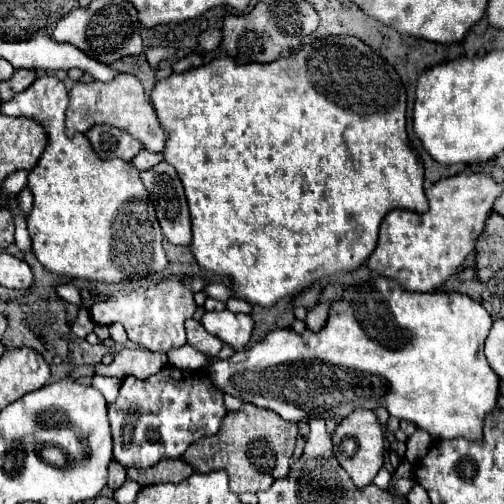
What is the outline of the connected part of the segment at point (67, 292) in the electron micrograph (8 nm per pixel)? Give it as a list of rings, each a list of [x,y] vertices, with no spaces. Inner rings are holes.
[[[70,282],[58,284],[58,286],[54,286],[54,290],[56,290],[56,294],[58,294],[60,298],[64,298],[66,302],[70,302],[70,304],[74,304],[74,306],[82,306],[80,294],[78,294],[78,290],[76,290],[74,284],[70,284]]]

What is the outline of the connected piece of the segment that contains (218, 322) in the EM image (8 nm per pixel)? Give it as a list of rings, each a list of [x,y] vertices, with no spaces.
[[[230,310],[206,312],[202,326],[224,344],[230,344],[234,350],[242,350],[252,336],[254,318],[250,314],[234,314]]]

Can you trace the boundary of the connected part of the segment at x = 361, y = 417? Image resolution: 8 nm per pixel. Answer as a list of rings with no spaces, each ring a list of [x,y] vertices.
[[[372,410],[352,412],[338,424],[332,442],[334,442],[334,454],[340,466],[350,474],[352,482],[360,488],[370,484],[384,464],[384,430],[378,416]]]

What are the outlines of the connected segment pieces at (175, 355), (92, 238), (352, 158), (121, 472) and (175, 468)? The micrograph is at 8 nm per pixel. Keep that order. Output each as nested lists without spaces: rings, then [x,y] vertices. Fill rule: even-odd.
[[[184,344],[184,346],[168,352],[168,362],[176,368],[182,368],[182,370],[200,370],[200,368],[206,368],[208,364],[212,364],[214,360],[216,358],[204,356],[204,352],[198,352],[190,344]]]
[[[40,76],[24,92],[2,104],[2,112],[6,116],[28,116],[36,122],[40,120],[40,124],[48,128],[48,146],[28,176],[28,188],[34,194],[34,204],[26,218],[28,234],[32,238],[32,252],[46,270],[58,276],[84,278],[88,282],[122,282],[142,278],[152,272],[162,272],[168,266],[168,258],[162,250],[162,230],[155,210],[148,202],[148,192],[140,180],[140,172],[132,166],[132,162],[120,158],[102,160],[92,150],[84,134],[68,138],[64,132],[66,106],[68,90],[54,76]]]
[[[326,36],[326,38],[316,38],[312,44],[310,44],[310,50],[300,50],[298,54],[290,54],[290,56],[280,56],[278,60],[270,62],[270,64],[236,64],[230,56],[224,56],[224,58],[214,58],[212,62],[200,66],[200,68],[192,68],[192,70],[186,70],[186,72],[180,72],[180,74],[170,74],[168,78],[160,80],[154,84],[152,88],[152,104],[158,112],[158,118],[162,122],[162,126],[170,132],[170,138],[168,138],[168,144],[166,144],[166,150],[164,150],[164,160],[168,164],[172,164],[184,184],[184,190],[186,190],[186,198],[188,198],[188,206],[190,206],[190,214],[192,214],[192,252],[200,264],[202,270],[212,270],[214,274],[218,276],[230,276],[232,280],[232,290],[234,290],[234,296],[236,298],[244,298],[252,304],[260,304],[260,306],[272,306],[276,300],[288,296],[288,294],[300,294],[304,288],[308,288],[310,284],[322,280],[326,274],[334,274],[336,270],[354,270],[356,266],[360,266],[376,248],[376,242],[378,242],[378,226],[382,222],[382,218],[392,210],[392,208],[406,208],[406,210],[412,210],[412,212],[426,212],[428,210],[428,200],[424,196],[424,166],[422,162],[418,162],[418,158],[414,156],[414,152],[410,150],[410,144],[408,144],[408,134],[406,134],[406,90],[404,90],[404,84],[398,76],[398,72],[380,56],[376,54],[368,44],[364,44],[364,40],[360,38],[354,38],[354,36]],[[352,226],[358,226],[360,228],[360,236],[356,238],[356,242],[352,242],[350,246],[342,246],[340,242],[344,242],[342,238],[348,238],[350,242],[350,228]]]
[[[116,460],[110,462],[108,468],[108,488],[110,490],[118,490],[126,480],[126,468],[122,464],[116,464]]]
[[[182,458],[176,460],[160,460],[158,464],[154,464],[154,468],[128,468],[128,478],[136,480],[140,486],[148,486],[148,484],[158,484],[158,482],[172,482],[178,484],[182,480],[186,480],[188,476],[194,474],[194,468],[190,464],[186,464]]]

